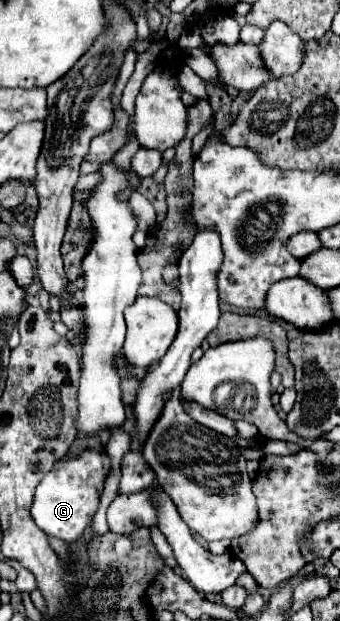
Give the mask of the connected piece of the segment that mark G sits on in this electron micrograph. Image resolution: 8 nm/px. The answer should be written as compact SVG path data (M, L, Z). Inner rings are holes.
M85 450L79 458L59 462L35 490L35 500L31 504L31 518L35 520L35 524L43 532L61 538L63 542L75 542L77 538L81 538L99 506L99 490L109 474L109 468L109 458L95 450Z

